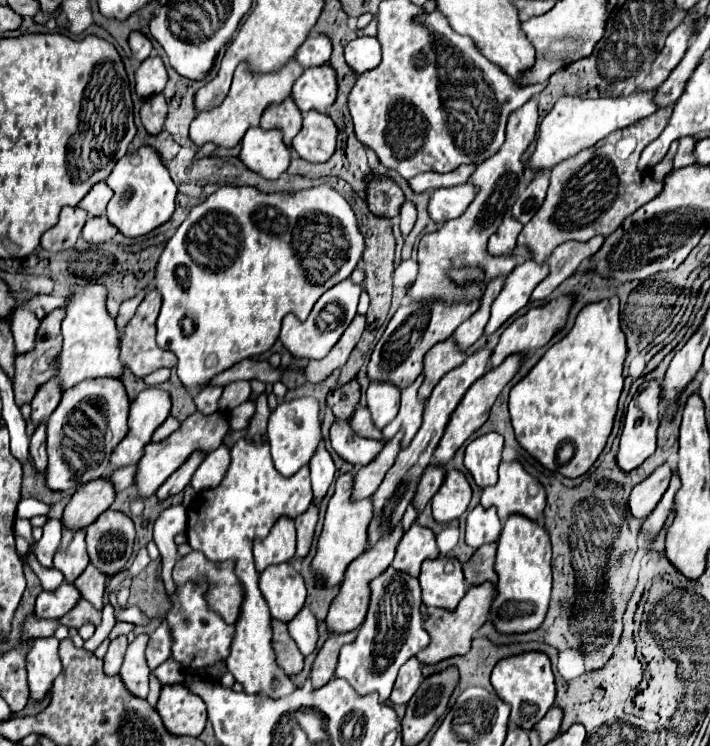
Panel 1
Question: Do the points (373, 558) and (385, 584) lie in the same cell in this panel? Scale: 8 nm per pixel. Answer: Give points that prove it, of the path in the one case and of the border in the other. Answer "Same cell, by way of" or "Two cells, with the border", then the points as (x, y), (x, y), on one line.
Two cells, with the border (356, 630), (366, 620), (371, 599), (371, 582), (376, 580), (376, 577), (383, 575), (384, 571), (392, 566)

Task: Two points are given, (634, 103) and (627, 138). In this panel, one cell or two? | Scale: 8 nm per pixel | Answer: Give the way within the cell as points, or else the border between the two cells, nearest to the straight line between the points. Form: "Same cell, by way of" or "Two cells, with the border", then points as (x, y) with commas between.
Two cells, with the border (589, 149), (602, 139), (605, 139), (610, 133), (628, 128), (630, 125), (652, 116), (656, 111), (659, 111), (659, 108)

